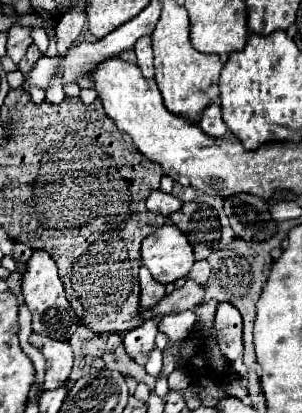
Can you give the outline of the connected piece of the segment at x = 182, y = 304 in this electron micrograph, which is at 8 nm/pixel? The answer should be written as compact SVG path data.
M187 280L183 288L175 290L169 296L165 296L165 300L161 300L161 304L157 304L157 308L153 312L149 312L149 314L165 316L169 312L193 310L195 306L199 306L203 302L203 296L205 296L205 286L197 284L195 280Z

